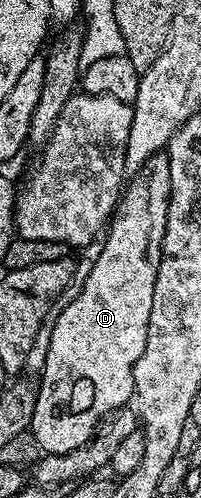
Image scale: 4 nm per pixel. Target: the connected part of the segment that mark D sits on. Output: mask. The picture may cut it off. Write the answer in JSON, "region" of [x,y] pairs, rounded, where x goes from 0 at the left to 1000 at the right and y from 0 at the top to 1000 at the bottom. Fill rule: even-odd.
{"region":[[[811,303],[756,311],[756,319],[736,319],[736,327],[716,327],[716,335],[677,341],[622,365],[517,468],[512,502],[483,514],[453,550],[418,562],[378,600],[299,627],[254,661],[229,733],[199,747],[209,777],[199,769],[144,857],[214,910],[378,906],[378,898],[468,876],[488,847],[537,833],[537,825],[612,819],[642,807],[627,803],[667,797],[667,731],[677,721],[697,721],[736,681],[736,633],[756,633],[756,584],[796,544],[851,384],[846,311]]]}

